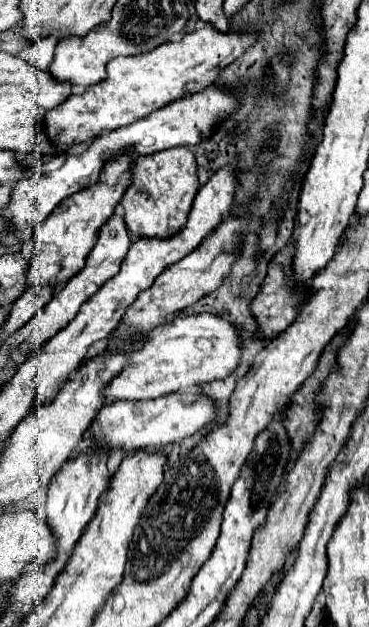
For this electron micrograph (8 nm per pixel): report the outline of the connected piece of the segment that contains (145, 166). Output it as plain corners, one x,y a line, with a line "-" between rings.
170,148
166,152
138,156
132,164
132,180
120,204
124,208
124,222
134,236
168,238
178,232
188,218
192,200
200,188
196,176
196,160
188,148

